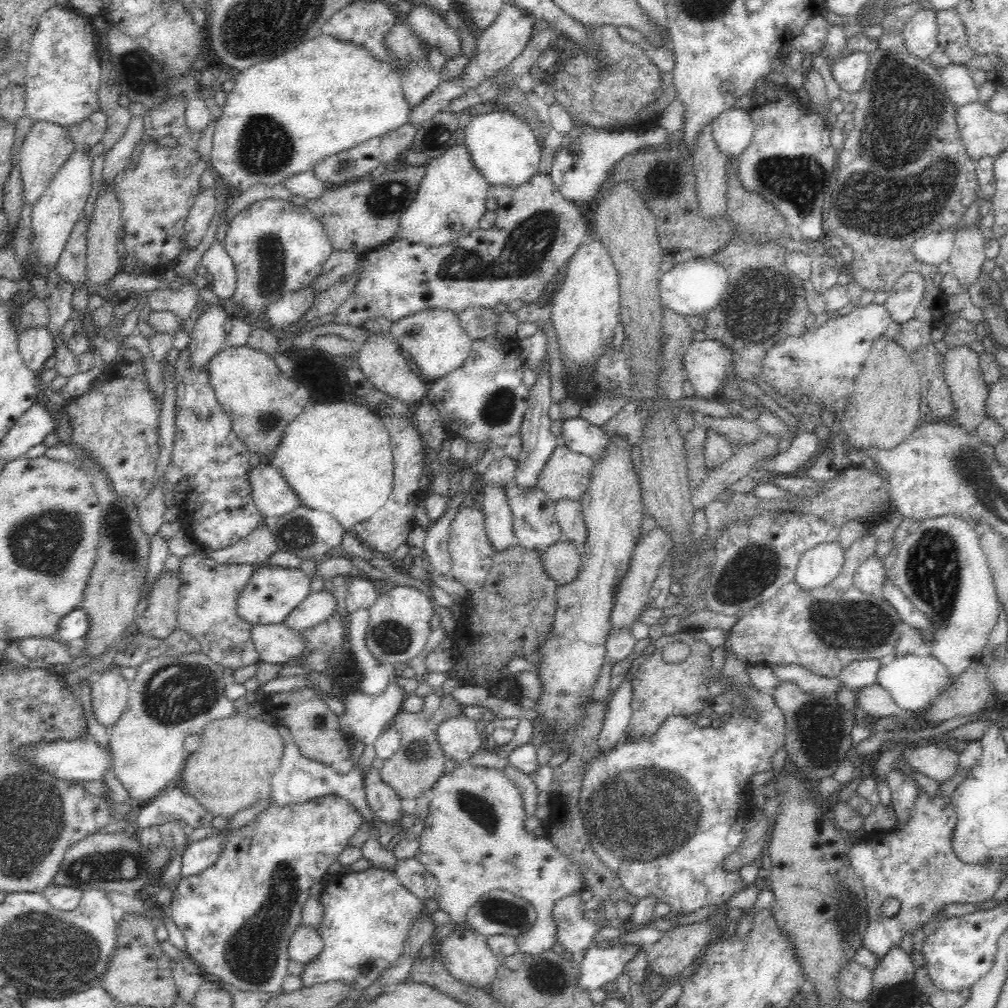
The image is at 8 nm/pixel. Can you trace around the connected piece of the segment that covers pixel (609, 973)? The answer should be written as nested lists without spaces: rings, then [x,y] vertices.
[[[599,944],[590,945],[579,964],[578,989],[589,993],[616,980],[623,973],[624,964],[636,954],[636,948],[636,945],[616,945],[610,948]]]

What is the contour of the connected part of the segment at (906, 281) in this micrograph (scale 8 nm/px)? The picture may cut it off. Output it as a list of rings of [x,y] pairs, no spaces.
[[[906,273],[897,278],[884,304],[893,320],[905,325],[922,302],[924,291],[925,279],[920,273]]]

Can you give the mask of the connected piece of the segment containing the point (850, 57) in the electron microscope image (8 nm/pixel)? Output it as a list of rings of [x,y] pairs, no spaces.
[[[847,51],[830,65],[830,75],[844,92],[856,94],[864,84],[869,67],[869,53]]]

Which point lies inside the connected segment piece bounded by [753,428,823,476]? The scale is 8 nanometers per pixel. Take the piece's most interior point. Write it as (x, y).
(792, 461)

